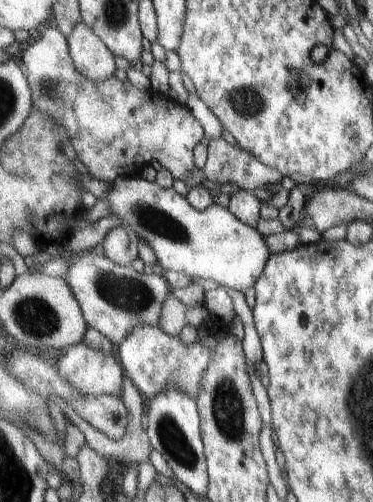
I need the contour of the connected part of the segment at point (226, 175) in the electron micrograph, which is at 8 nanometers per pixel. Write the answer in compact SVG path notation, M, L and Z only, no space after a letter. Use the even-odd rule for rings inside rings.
M51 24L42 33L39 40L23 51L29 85L32 87L34 105L55 123L61 125L69 134L78 159L88 168L90 175L99 180L113 183L123 176L139 175L145 165L157 161L163 168L172 173L175 180L184 181L189 187L195 188L205 182L222 185L234 183L240 190L265 187L267 183L276 185L282 175L273 168L264 166L258 159L239 146L231 146L222 138L210 139L207 143L207 155L204 167L197 167L197 145L205 140L205 131L196 117L193 117L187 105L182 106L170 101L160 93L147 88L142 91L131 81L116 74L102 82L94 82L86 78L74 64L70 53L68 38L56 26Z

